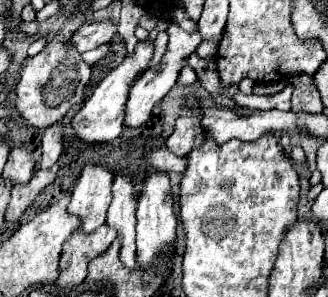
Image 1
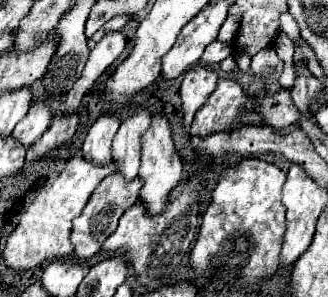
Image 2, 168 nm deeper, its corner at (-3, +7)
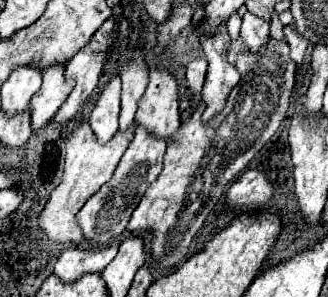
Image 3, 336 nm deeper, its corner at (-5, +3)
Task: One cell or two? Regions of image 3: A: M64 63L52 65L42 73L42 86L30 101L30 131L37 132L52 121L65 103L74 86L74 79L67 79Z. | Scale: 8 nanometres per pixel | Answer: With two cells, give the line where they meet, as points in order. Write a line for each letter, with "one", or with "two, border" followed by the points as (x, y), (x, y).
A: one

